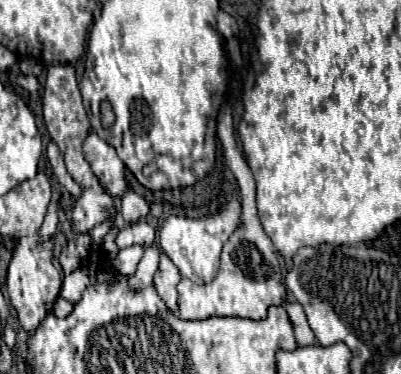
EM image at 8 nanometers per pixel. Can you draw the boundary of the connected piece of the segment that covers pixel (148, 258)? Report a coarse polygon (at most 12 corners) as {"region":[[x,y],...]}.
{"region":[[147,246],[137,272],[131,290],[151,286],[159,264],[157,246]]}

